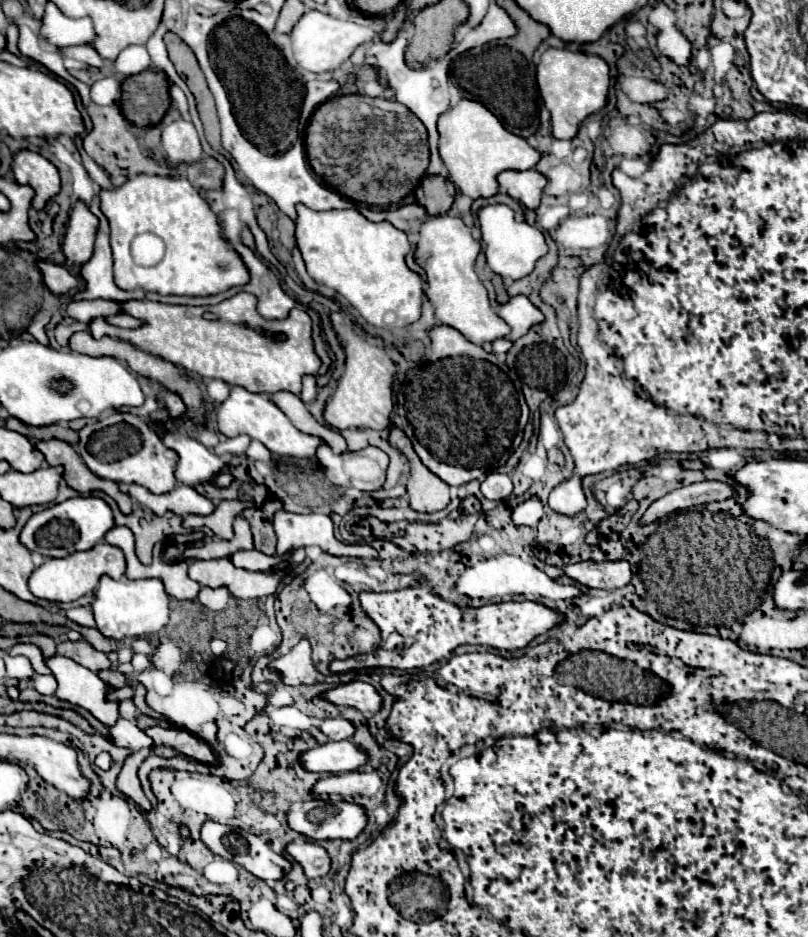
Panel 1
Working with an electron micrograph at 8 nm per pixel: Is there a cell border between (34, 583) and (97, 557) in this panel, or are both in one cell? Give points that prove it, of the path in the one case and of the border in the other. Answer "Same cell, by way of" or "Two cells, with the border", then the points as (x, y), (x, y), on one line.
Same cell, by way of (69, 581)

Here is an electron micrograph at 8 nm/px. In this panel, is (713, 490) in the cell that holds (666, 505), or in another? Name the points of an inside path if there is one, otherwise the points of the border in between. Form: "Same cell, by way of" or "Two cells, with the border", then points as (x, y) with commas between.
Same cell, by way of (690, 490)

